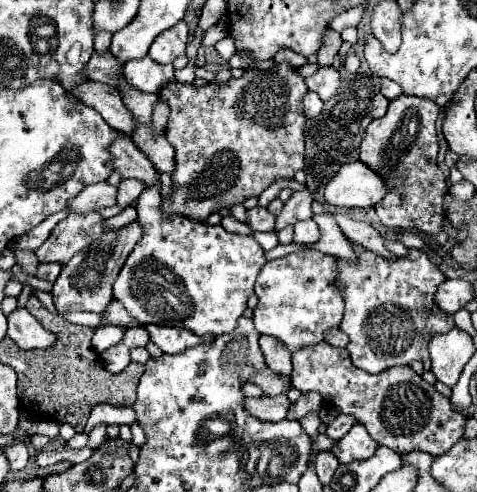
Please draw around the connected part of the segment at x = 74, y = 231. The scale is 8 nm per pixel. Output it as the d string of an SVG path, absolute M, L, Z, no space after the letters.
M71 212L51 230L51 236L35 250L35 256L39 262L67 264L71 256L87 248L101 232L103 232L103 218L97 212L89 214Z

